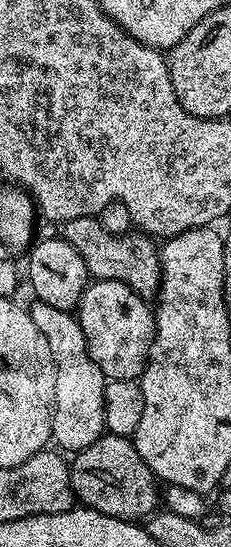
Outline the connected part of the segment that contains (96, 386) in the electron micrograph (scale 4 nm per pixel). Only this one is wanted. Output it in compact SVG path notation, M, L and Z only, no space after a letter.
M31 302L28 310L32 317L32 325L37 334L42 334L41 342L46 342L45 350L54 369L54 406L50 413L50 438L63 452L77 453L88 449L92 441L96 441L106 431L104 421L104 389L107 385L106 374L92 361L92 357L86 351L84 341L84 329L80 329L77 318L71 312L64 309L56 309L47 303Z

